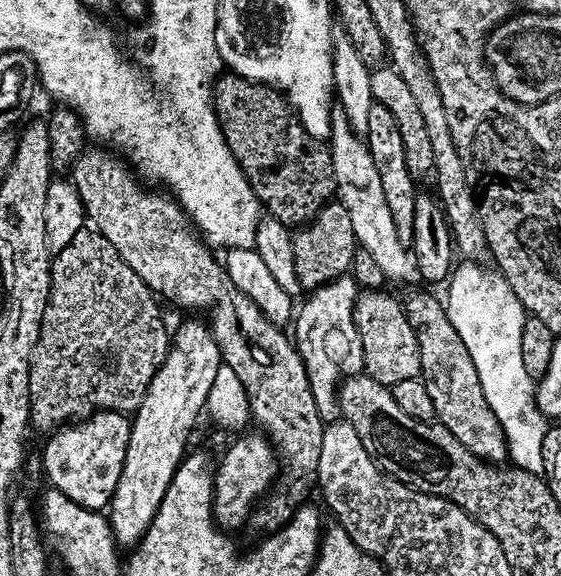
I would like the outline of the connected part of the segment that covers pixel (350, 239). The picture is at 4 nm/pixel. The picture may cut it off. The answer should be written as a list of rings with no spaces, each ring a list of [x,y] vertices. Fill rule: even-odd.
[[[332,201],[315,215],[310,223],[298,228],[292,234],[293,269],[297,269],[297,281],[304,292],[318,290],[334,279],[344,278],[352,270],[356,249],[353,225],[343,204]]]

